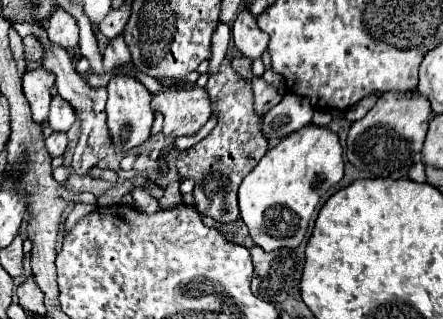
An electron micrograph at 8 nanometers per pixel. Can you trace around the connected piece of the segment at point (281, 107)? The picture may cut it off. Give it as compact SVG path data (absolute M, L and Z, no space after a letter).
M286 93L284 99L264 115L264 137L266 139L282 139L310 123L314 109L306 97Z

